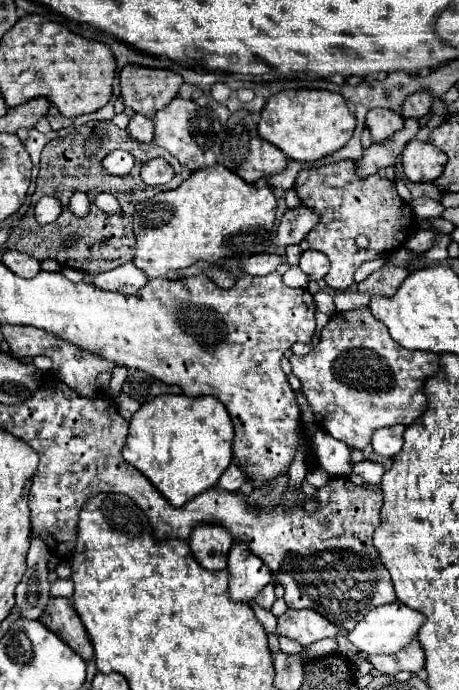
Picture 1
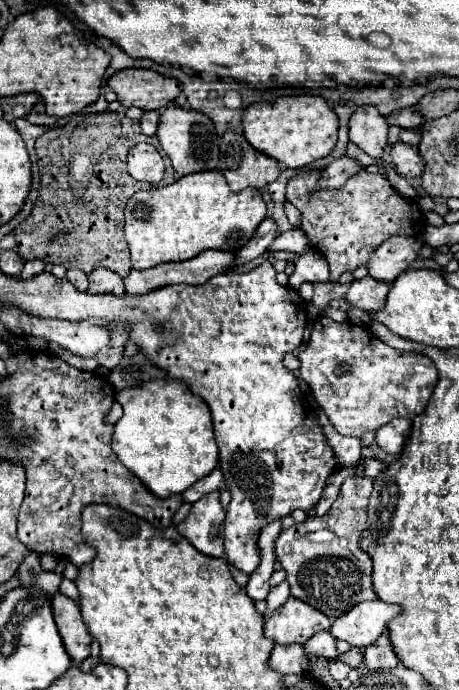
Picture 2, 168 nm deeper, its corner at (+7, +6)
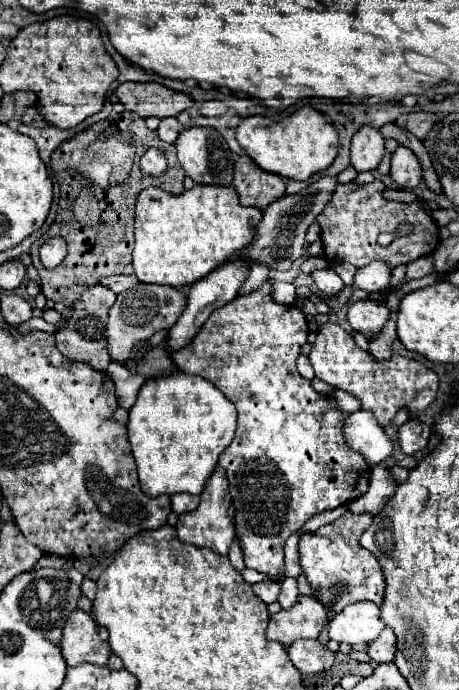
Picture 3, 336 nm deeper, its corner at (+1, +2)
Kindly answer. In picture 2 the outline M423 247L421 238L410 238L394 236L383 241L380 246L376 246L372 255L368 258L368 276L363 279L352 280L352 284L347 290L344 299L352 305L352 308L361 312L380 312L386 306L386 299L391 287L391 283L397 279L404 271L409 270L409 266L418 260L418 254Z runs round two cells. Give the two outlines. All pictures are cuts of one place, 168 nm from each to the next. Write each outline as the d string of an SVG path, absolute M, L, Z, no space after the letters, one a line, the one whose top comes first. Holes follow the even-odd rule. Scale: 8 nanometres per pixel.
M394 236L376 246L368 258L368 276L382 284L391 284L409 266L418 260L418 254L423 247L421 238Z
M365 276L363 279L352 280L344 299L352 308L361 312L380 312L386 306L386 299L391 284L382 284L381 281L372 280Z

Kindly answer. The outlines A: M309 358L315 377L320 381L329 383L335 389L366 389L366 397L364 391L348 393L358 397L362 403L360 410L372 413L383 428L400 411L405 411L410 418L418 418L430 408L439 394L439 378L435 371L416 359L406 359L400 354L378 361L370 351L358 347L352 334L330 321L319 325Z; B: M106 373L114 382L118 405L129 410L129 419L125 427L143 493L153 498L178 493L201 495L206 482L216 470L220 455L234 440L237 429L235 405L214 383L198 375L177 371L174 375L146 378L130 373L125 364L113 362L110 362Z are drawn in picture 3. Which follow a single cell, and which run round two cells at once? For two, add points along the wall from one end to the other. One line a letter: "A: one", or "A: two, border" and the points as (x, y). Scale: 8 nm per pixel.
A: one
B: two, border (147, 378), (139, 387), (135, 400), (129, 409)

